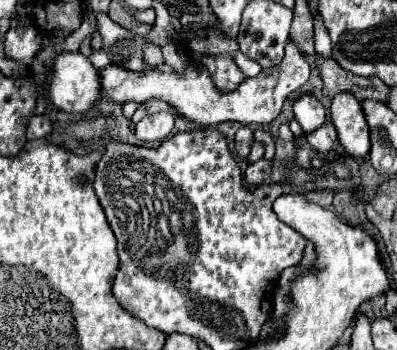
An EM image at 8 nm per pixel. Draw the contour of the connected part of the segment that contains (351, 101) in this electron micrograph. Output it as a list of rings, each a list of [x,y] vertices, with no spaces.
[[[337,93],[331,101],[331,121],[337,129],[339,143],[347,149],[349,155],[365,157],[369,153],[369,125],[361,107],[361,101],[353,93]]]

